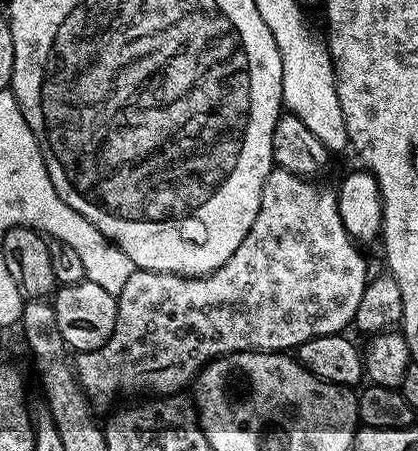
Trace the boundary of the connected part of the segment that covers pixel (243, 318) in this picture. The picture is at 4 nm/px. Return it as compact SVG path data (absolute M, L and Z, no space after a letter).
M274 168L266 176L266 184L262 184L262 200L258 204L258 216L254 216L254 224L250 224L250 232L246 232L246 240L238 244L234 251L234 256L222 264L214 272L202 275L201 278L187 278L181 274L167 274L166 272L154 272L153 270L135 270L126 280L125 287L118 296L116 303L116 323L114 332L106 344L102 344L96 350L82 350L75 355L76 367L74 373L76 379L80 381L80 386L89 402L97 411L107 411L115 407L120 394L140 394L136 396L163 396L175 394L185 389L184 385L191 383L196 375L204 369L207 362L212 362L216 358L223 358L226 354L237 354L243 350L267 350L269 352L292 352L296 347L310 340L314 336L326 336L327 334L339 334L347 331L347 326L351 327L356 320L358 306L362 301L362 294L367 288L370 279L368 272L368 262L364 259L364 254L358 242L348 234L346 226L342 222L339 214L339 200L337 191L331 186L315 186L315 181L291 174L289 170Z

